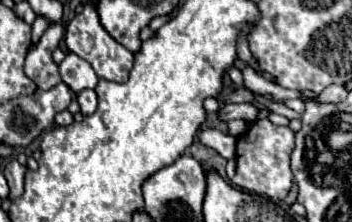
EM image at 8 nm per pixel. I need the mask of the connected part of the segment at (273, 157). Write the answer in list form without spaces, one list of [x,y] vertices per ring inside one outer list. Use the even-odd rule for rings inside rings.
[[[254,121],[250,129],[238,137],[236,147],[236,175],[232,183],[248,193],[266,195],[270,199],[284,199],[292,187],[292,171],[290,171],[290,153],[294,149],[294,131],[288,127],[272,125],[270,121]]]

